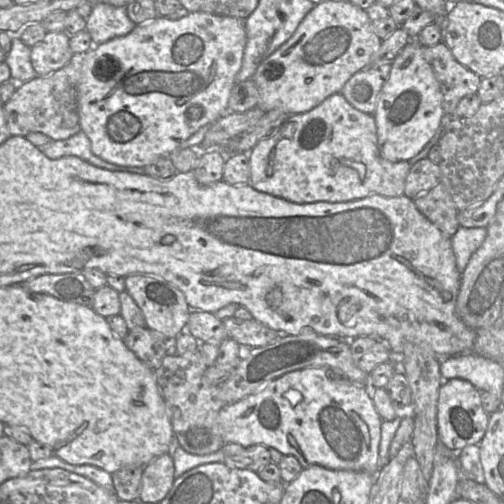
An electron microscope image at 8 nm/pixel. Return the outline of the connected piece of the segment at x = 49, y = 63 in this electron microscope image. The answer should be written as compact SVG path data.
M47 32L45 37L31 47L31 63L38 76L47 76L67 65L75 54L70 48L67 32Z

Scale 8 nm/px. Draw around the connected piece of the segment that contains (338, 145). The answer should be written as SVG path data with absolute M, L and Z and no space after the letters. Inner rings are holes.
M340 93L315 108L289 118L249 152L249 184L257 191L293 203L345 202L370 194L384 197L404 195L411 164L384 159L378 148L373 115L354 108Z

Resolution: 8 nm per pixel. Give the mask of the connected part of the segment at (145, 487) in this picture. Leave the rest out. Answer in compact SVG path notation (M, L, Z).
M163 454L144 467L139 501L160 503L175 481L174 462L169 454Z

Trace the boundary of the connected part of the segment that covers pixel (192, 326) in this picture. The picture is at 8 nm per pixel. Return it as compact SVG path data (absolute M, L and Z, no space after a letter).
M191 308L186 331L200 343L211 343L217 346L229 337L222 321L213 313L191 310Z

